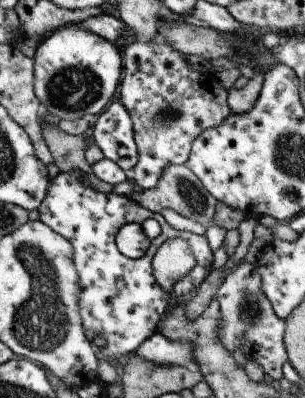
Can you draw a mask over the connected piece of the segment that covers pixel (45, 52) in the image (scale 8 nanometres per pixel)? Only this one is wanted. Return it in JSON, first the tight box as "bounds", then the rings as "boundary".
{"bounds":[33,24,124,120],"boundary":[[[77,24],[46,36],[33,57],[35,93],[42,109],[57,120],[95,119],[106,110],[121,83],[124,66],[120,55],[114,43]]]}

